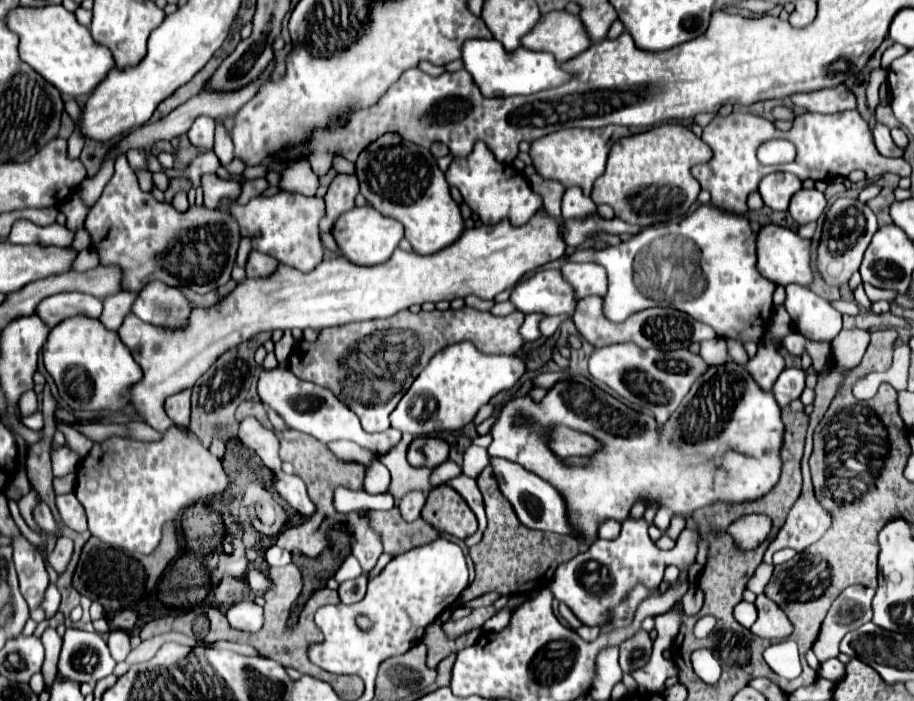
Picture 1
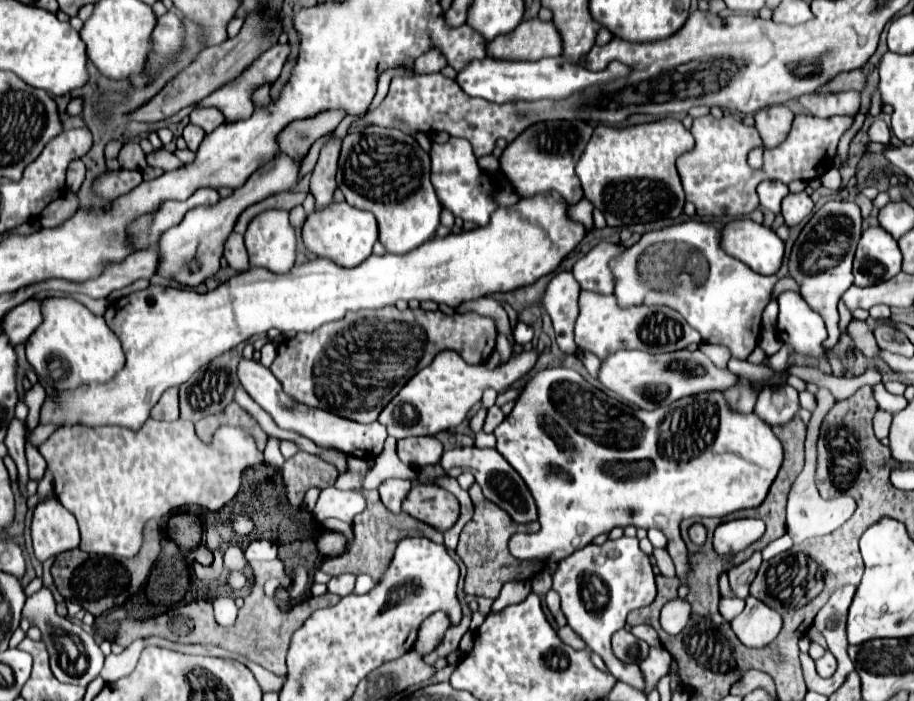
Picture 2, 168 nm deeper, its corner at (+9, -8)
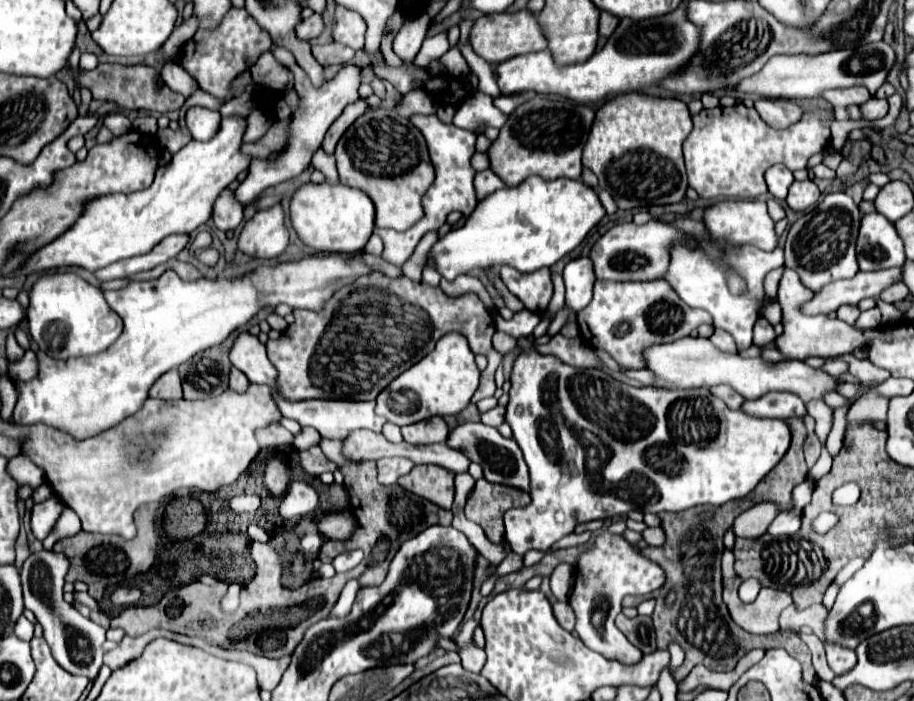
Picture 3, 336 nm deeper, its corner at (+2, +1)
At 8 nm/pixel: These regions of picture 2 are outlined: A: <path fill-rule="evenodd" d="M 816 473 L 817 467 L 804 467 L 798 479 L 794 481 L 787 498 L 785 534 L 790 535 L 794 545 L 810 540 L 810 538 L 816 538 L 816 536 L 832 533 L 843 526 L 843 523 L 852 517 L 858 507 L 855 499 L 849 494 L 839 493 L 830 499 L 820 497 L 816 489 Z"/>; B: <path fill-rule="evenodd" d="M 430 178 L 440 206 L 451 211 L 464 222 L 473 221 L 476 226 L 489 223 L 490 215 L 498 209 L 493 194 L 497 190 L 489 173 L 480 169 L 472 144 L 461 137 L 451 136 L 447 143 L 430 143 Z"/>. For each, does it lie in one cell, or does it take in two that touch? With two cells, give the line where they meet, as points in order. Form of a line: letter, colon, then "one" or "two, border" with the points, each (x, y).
A: one
B: one

